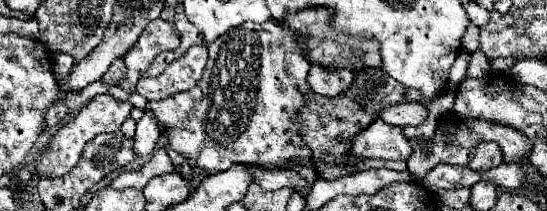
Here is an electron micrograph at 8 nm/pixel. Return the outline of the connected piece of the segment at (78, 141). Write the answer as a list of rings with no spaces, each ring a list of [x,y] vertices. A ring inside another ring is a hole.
[[[100,94],[96,98],[92,98],[78,114],[74,120],[68,120],[58,132],[56,136],[48,142],[46,146],[46,152],[42,156],[38,156],[38,168],[36,168],[36,174],[38,176],[62,176],[66,172],[70,172],[70,168],[76,166],[82,150],[84,150],[84,144],[88,140],[92,140],[96,134],[102,134],[102,132],[116,132],[120,128],[120,124],[130,116],[130,110],[132,110],[132,104],[130,102],[120,102],[116,98],[112,98],[110,94]]]

